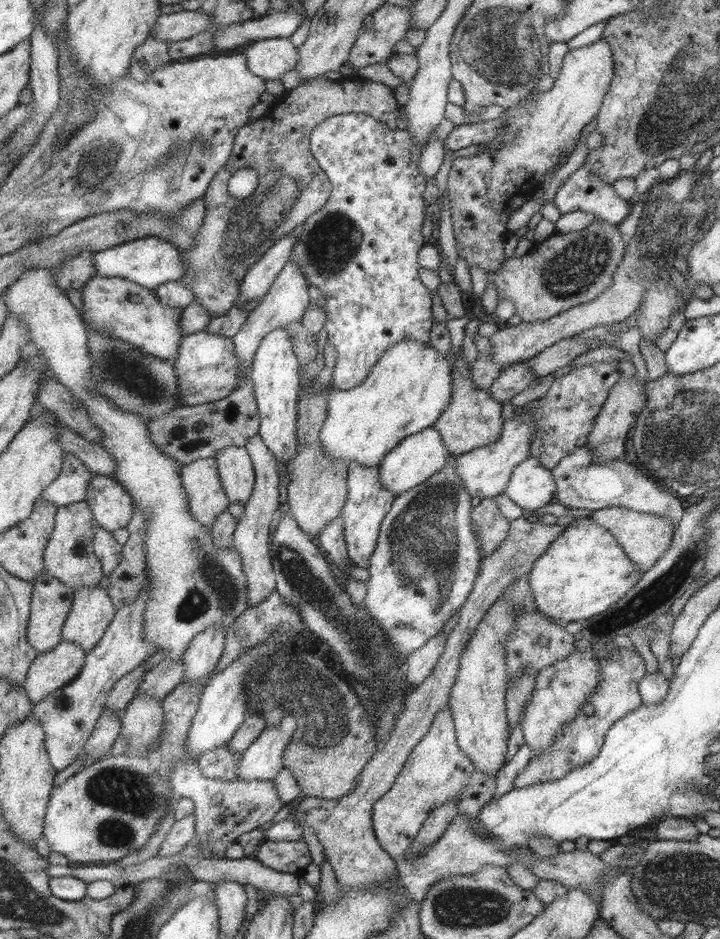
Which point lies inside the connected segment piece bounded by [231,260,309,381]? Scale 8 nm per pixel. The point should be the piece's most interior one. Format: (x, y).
(284, 304)

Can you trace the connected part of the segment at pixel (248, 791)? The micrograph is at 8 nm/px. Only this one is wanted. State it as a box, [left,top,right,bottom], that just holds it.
[170,757,283,858]

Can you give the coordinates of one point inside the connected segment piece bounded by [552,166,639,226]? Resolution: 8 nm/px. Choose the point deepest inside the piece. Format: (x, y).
(581, 191)

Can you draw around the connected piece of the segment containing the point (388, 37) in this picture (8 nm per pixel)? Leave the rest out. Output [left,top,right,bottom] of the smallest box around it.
[348,3,412,70]

